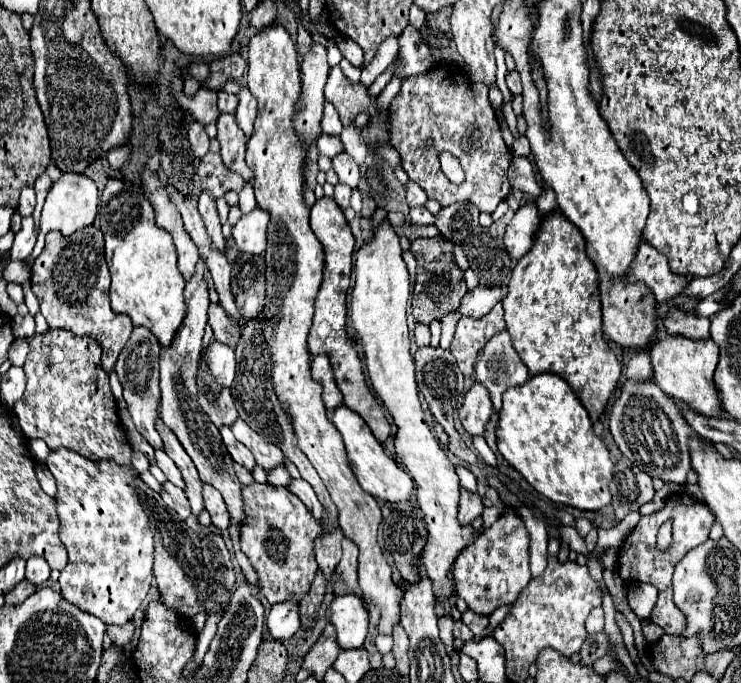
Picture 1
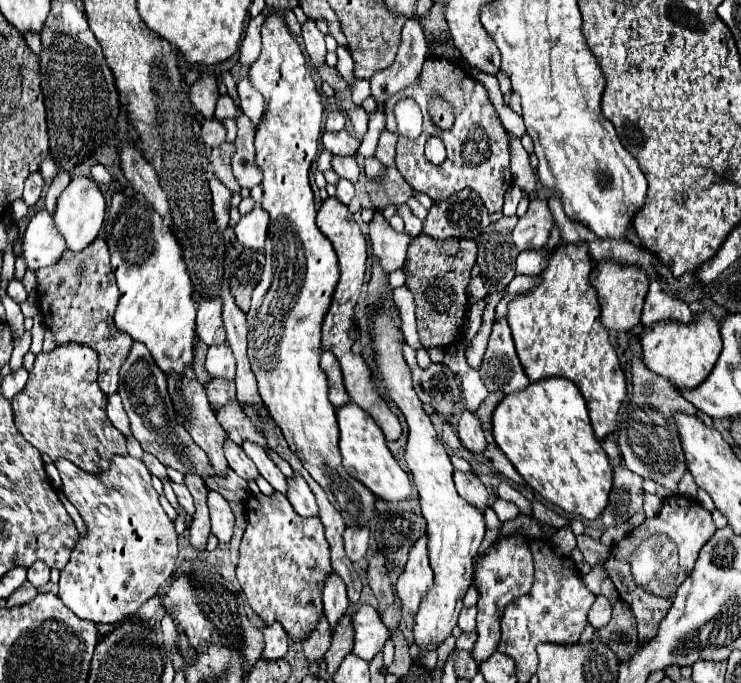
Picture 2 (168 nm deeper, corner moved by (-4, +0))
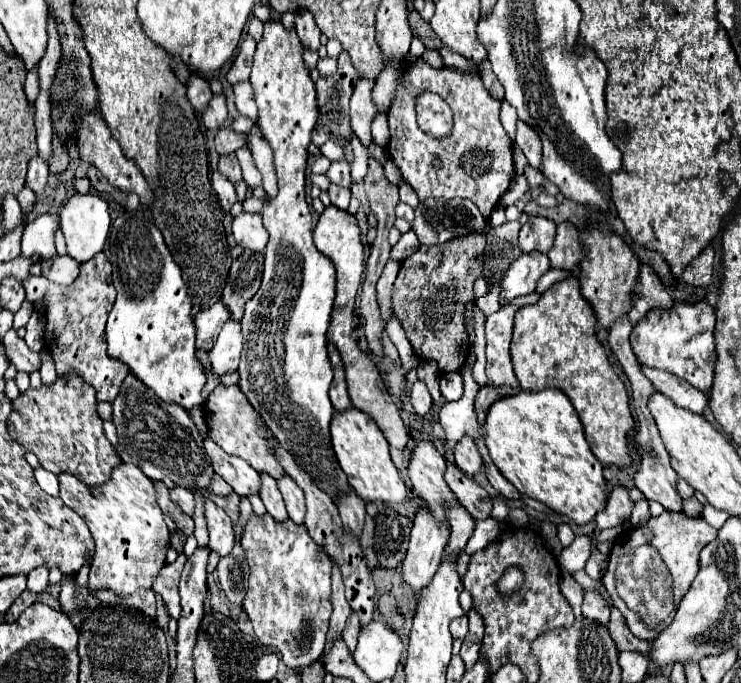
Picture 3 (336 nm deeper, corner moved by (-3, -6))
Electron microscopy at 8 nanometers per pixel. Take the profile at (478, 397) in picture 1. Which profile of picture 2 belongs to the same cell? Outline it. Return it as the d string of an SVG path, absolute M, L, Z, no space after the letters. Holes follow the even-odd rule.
M464 411L460 421L458 421L458 437L462 441L462 445L468 451L474 453L482 453L486 447L486 439L484 439L484 431L482 431L482 423L478 419L476 413L472 411Z

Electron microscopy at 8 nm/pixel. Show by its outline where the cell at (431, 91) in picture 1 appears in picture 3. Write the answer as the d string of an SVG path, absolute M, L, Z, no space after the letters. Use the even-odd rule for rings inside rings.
M417 59L413 67L403 73L395 99L387 111L391 141L387 145L389 157L399 167L403 179L415 189L419 201L427 197L443 199L471 199L481 215L489 219L499 197L507 191L511 179L515 177L513 169L513 143L507 137L499 121L501 101L491 97L485 89L479 73L459 71L457 67L429 67L423 59ZM417 91L435 91L453 111L453 131L445 139L435 139L423 133L415 119L415 99ZM439 159L441 167L435 169L433 161Z

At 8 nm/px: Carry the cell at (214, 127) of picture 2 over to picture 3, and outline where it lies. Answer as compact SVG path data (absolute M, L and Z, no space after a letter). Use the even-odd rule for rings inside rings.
M231 127L219 129L219 133L215 137L215 149L221 155L235 153L239 147L247 147L247 133L235 133Z

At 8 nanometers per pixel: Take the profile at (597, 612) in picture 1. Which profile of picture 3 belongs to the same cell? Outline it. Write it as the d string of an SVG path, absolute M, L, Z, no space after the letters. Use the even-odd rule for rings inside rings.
M595 589L585 591L585 595L583 595L583 615L587 619L593 619L601 625L607 625L609 613L611 613L611 609L609 609L607 601L603 599L603 595L599 591L595 591Z

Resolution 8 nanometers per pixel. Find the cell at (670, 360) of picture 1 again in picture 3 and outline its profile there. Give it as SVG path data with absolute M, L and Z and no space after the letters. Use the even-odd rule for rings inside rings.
M707 301L697 303L675 303L671 309L651 309L629 335L631 347L639 363L655 369L669 371L685 381L689 381L699 391L709 391L713 385L713 367L715 367L715 311Z

